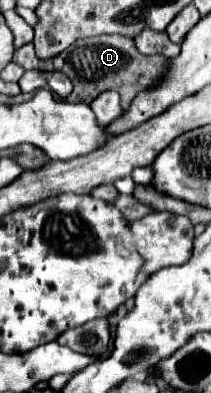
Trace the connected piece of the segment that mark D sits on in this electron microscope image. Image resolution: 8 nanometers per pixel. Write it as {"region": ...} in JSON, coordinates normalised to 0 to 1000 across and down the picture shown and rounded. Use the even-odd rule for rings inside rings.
{"region":[[[469,89],[422,99],[374,99],[336,135],[318,140],[308,160],[308,191],[346,211],[346,237],[318,247],[318,257],[355,262],[431,262],[469,237],[488,232],[555,232],[573,247],[573,272],[611,277],[611,262],[649,237],[716,221],[744,196],[773,191],[791,150],[754,140],[668,140],[640,125],[630,99],[583,89]]]}

